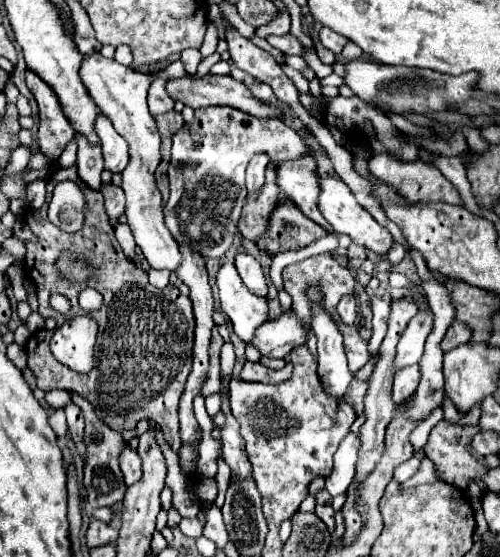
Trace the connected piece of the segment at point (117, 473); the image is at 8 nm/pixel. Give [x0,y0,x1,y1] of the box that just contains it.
[72,393,126,507]

